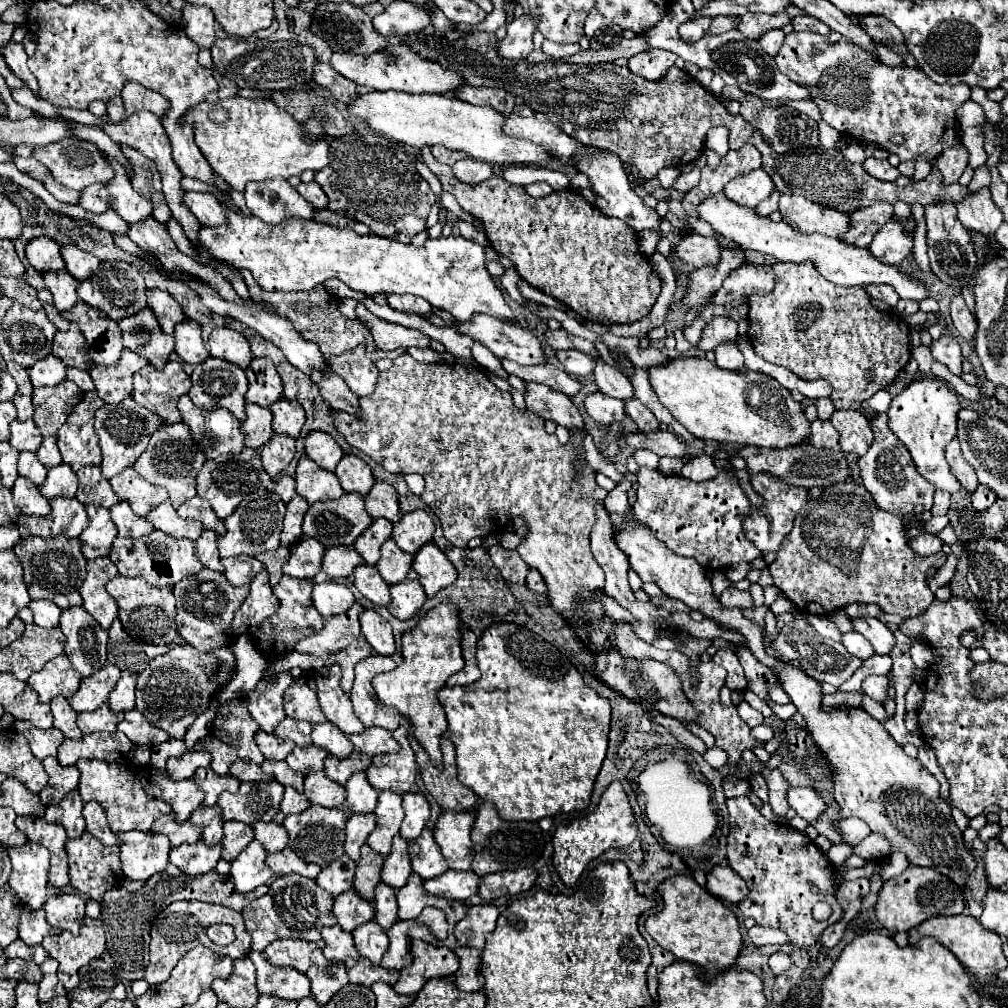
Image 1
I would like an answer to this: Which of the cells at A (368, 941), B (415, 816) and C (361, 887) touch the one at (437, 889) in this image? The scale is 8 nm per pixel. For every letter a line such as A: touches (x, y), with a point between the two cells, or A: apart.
A: apart
B: apart
C: apart

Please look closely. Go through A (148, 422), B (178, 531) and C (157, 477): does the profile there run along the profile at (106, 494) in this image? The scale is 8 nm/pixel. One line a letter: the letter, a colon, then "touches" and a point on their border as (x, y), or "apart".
A: touches (102, 474)
B: apart
C: apart

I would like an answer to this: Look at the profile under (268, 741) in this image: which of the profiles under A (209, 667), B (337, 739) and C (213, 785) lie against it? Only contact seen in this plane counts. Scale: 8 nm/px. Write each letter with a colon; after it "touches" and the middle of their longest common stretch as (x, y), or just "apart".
A: apart
B: apart
C: apart

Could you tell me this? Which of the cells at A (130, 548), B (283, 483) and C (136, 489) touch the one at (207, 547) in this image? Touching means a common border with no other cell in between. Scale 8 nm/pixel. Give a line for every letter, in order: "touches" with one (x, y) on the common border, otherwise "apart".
A: touches (195, 555)
B: apart
C: apart

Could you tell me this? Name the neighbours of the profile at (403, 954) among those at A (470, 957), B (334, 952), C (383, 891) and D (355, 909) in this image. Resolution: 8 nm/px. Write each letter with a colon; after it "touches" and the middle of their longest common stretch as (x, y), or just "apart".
A: apart
B: apart
C: touches (391, 926)
D: apart

